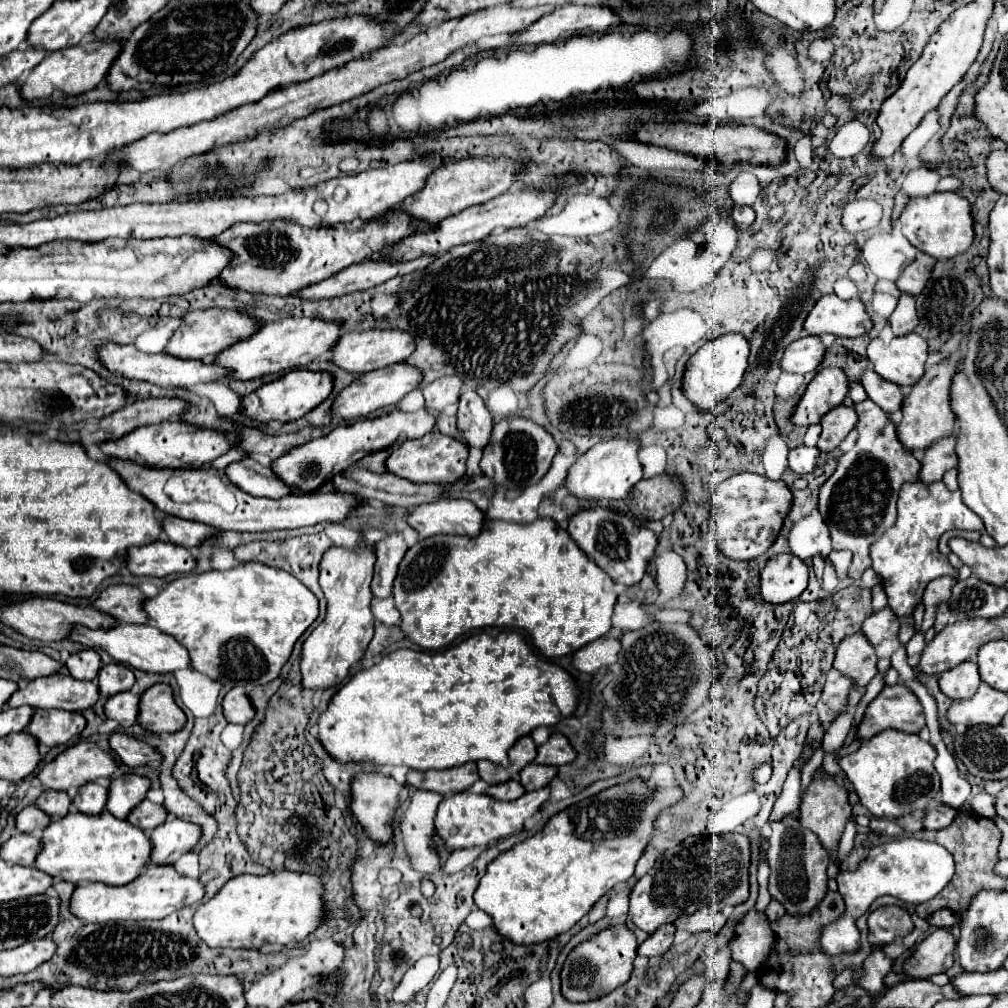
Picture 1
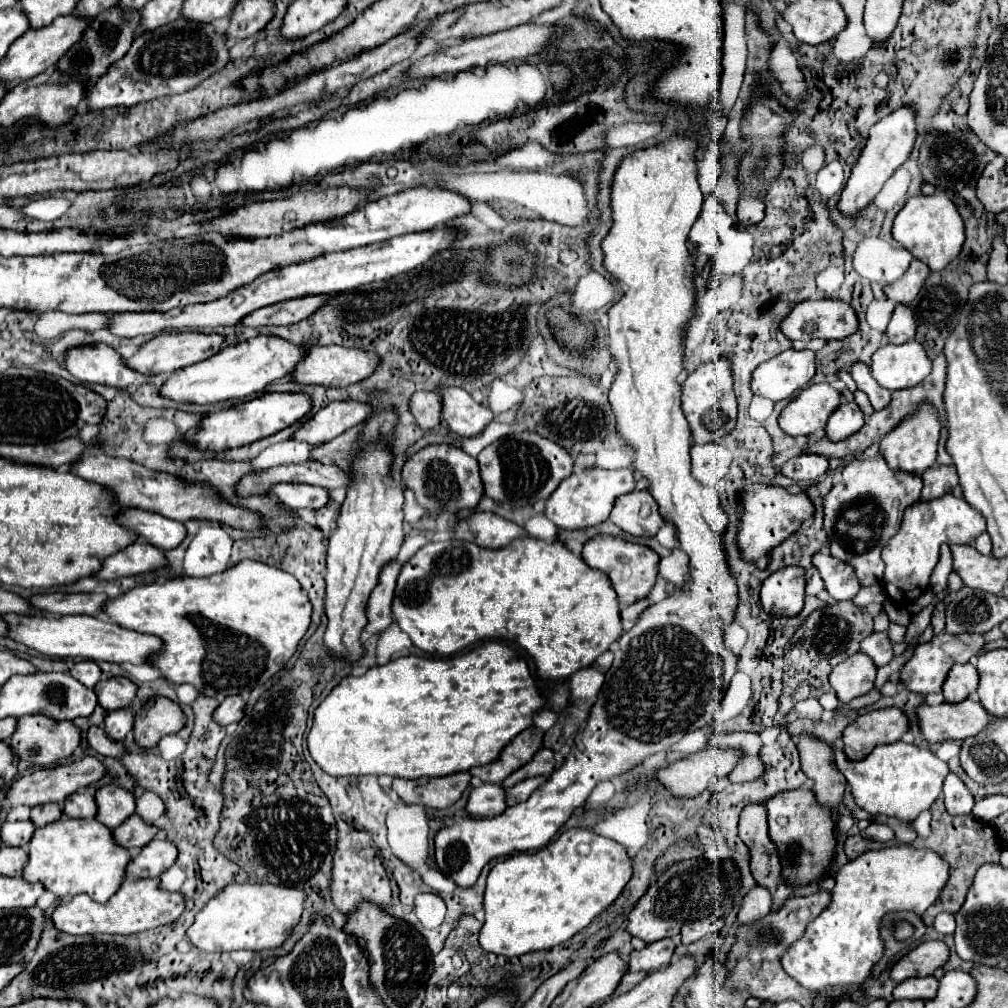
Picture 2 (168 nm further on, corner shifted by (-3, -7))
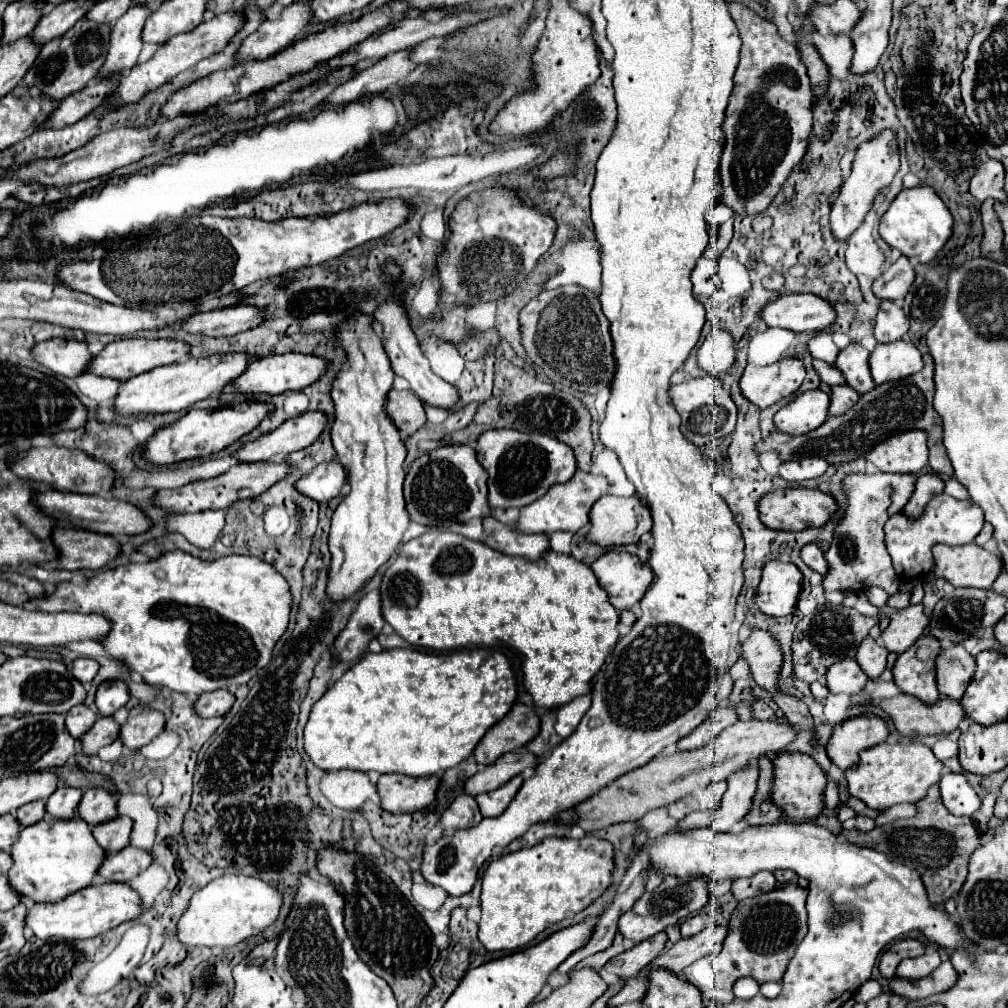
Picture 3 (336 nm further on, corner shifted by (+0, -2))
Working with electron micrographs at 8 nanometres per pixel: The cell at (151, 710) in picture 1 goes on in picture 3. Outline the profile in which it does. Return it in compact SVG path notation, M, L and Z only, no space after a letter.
M140 703L134 709L130 709L128 721L120 727L120 741L130 751L138 751L144 745L148 745L158 733L162 733L164 725L166 717L162 711Z

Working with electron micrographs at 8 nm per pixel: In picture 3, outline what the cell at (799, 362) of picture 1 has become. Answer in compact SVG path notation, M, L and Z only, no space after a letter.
M786 357L764 367L748 363L740 379L740 389L746 399L760 409L766 409L776 401L796 393L804 377L806 367L798 357Z

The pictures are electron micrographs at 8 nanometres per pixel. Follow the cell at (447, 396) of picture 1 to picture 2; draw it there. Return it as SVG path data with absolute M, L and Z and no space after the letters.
M415 392L409 400L409 412L421 430L433 430L441 418L441 398L435 392Z

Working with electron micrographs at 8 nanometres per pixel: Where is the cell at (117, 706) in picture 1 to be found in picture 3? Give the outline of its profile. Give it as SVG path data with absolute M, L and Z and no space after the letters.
M98 717L94 727L84 735L82 741L82 751L88 755L96 755L98 749L110 745L116 741L120 735L120 723L114 717Z

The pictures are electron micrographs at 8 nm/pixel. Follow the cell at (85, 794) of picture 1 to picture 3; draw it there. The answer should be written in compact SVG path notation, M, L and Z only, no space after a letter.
M60 785L48 799L46 811L56 819L72 819L76 815L76 809L80 805L82 789Z

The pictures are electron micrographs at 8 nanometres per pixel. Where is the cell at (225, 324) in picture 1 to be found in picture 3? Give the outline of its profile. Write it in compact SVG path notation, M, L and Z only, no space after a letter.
M126 337L126 339L118 339L110 345L104 347L102 353L98 353L92 363L88 365L88 373L94 375L102 375L102 377L112 377L112 379L120 379L126 381L132 375L140 375L146 371L152 371L154 367L160 365L170 365L170 363L180 363L184 359L190 357L190 345L178 339L136 339L136 337Z

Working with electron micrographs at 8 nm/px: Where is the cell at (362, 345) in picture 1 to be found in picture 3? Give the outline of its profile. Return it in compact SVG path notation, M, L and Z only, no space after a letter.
M284 353L284 355L268 355L254 363L250 363L248 371L236 379L234 385L238 385L244 393L268 393L278 395L286 391L300 391L312 383L316 383L324 373L328 371L328 361L318 355L306 355L306 353Z

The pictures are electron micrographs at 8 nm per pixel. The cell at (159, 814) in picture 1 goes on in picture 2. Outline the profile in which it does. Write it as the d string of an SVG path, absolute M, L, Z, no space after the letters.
M133 814L129 816L119 828L113 828L115 842L131 852L137 852L145 844L151 842L151 838L157 834L155 826L149 826L141 816Z

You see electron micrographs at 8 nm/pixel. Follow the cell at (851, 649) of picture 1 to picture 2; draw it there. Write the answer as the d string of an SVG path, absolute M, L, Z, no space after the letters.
M857 652L833 668L829 682L839 702L849 704L853 698L867 694L875 686L875 674L877 670L871 658L867 658L863 652Z

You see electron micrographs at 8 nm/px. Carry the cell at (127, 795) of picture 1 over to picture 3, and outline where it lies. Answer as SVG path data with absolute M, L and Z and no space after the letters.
M104 787L88 789L80 801L78 815L88 821L90 825L100 825L104 821L110 821L112 817L118 817L118 807L114 795Z

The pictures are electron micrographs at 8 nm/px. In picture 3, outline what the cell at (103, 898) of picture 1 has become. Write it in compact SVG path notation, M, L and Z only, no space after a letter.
M98 881L84 891L76 891L64 897L60 903L36 903L26 917L26 925L34 931L36 937L62 937L62 939L90 939L98 933L110 931L126 921L136 921L144 913L144 903L138 891L128 883L118 881Z

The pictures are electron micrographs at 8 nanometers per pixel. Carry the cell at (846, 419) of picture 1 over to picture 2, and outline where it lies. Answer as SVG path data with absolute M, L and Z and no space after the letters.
M843 402L829 418L827 422L827 436L829 440L843 440L851 434L855 434L863 426L863 412L855 402Z

